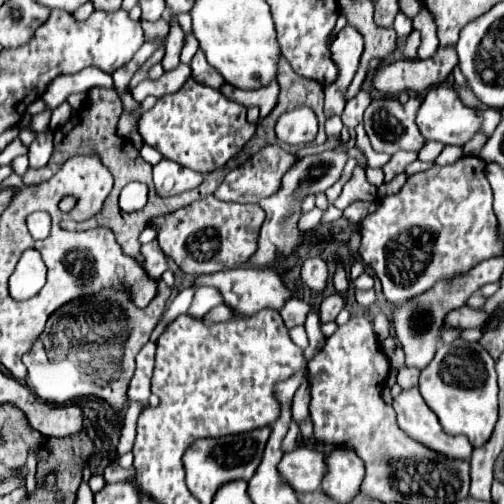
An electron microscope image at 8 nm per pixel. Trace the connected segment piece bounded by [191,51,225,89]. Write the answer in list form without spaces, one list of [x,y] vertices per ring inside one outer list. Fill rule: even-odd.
[[[201,51],[195,53],[193,61],[191,61],[191,77],[197,79],[197,83],[205,83],[207,87],[221,87],[225,83],[225,79],[221,79],[221,75],[217,75],[215,67],[209,67],[205,55]]]

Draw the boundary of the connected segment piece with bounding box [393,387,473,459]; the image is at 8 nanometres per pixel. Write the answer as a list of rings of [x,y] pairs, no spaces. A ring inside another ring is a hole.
[[[419,389],[401,391],[401,395],[393,401],[393,409],[397,413],[399,427],[411,437],[417,439],[421,445],[429,447],[431,451],[437,451],[439,455],[449,455],[451,459],[469,459],[471,457],[471,443],[469,439],[457,435],[447,435],[437,415],[427,407],[427,403],[421,399]]]

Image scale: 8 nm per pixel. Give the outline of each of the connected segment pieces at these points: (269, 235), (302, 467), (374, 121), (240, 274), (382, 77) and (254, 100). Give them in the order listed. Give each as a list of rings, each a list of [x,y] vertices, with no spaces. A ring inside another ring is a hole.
[[[325,151],[321,155],[309,155],[299,159],[287,173],[283,179],[283,185],[279,189],[277,195],[263,199],[259,205],[261,209],[267,213],[265,223],[261,227],[261,235],[259,235],[259,249],[257,253],[251,257],[253,265],[271,265],[279,255],[289,255],[293,253],[303,241],[301,241],[301,231],[297,229],[297,221],[301,219],[301,201],[305,199],[305,195],[309,193],[319,193],[319,191],[327,191],[333,183],[337,183],[337,179],[341,177],[341,171],[347,163],[349,155],[347,153],[335,153],[335,151]]]
[[[301,445],[299,449],[285,453],[279,463],[279,473],[297,491],[317,491],[325,477],[325,453]]]
[[[381,97],[373,99],[371,105],[365,111],[365,131],[371,139],[371,145],[379,153],[397,153],[397,151],[419,151],[425,143],[423,135],[417,131],[415,125],[415,115],[421,105],[419,97],[409,97],[407,103],[399,103],[393,97]]]
[[[237,267],[229,271],[219,271],[217,275],[201,275],[195,281],[197,287],[201,285],[213,285],[221,289],[225,303],[231,305],[239,315],[255,315],[261,309],[275,309],[281,311],[281,307],[293,299],[293,291],[283,283],[283,277],[273,269],[257,269],[257,267]]]
[[[439,47],[429,59],[397,59],[379,67],[373,87],[383,95],[397,95],[401,91],[423,93],[429,87],[443,83],[457,65],[457,53],[453,47]]]
[[[273,81],[267,87],[261,89],[253,89],[253,91],[243,91],[237,87],[231,87],[229,83],[225,83],[219,89],[227,99],[233,99],[235,103],[241,103],[245,109],[249,107],[259,107],[260,119],[263,119],[271,113],[271,109],[277,105],[277,95],[279,95],[279,85],[277,81]]]

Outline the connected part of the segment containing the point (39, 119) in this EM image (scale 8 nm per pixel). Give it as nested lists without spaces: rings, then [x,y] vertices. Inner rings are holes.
[[[45,107],[43,113],[33,115],[33,129],[37,129],[37,131],[45,131],[45,129],[49,127],[49,119],[51,119],[51,109]]]

